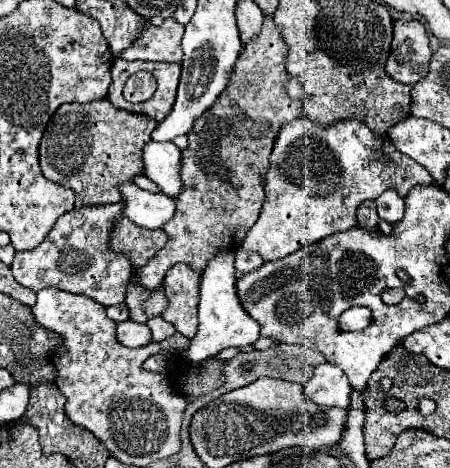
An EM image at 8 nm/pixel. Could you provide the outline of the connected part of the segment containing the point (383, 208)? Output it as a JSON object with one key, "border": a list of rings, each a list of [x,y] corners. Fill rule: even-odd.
{"border":[[[386,189],[386,191],[376,199],[376,205],[378,205],[378,215],[380,215],[382,219],[386,219],[388,223],[400,221],[402,215],[404,215],[404,199],[402,199],[400,193],[396,193],[394,189]]]}

